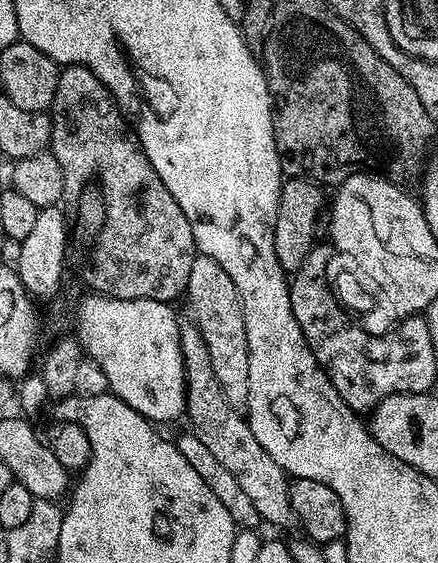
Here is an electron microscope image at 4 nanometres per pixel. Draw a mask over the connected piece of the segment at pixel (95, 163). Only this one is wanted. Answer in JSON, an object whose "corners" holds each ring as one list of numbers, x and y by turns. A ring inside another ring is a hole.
{"corners":[[84,65,60,68,57,95,51,104,49,116,49,152,55,156,57,163,61,163,61,171,65,175,64,198,78,198,84,192,82,189,95,176,99,176,99,181,103,184,103,223,97,230,99,238,95,241,91,266,87,269,87,281,95,288,92,290,96,294,116,297,122,301,157,299,175,303,178,297,182,298,187,292,189,270,193,268,193,259,197,255,193,227,189,219,185,219,185,211,181,211,177,199,169,195,169,187,161,183,161,175,153,171,153,163,149,163,139,137,131,128,130,121,119,110,119,105,105,87,105,83,101,83,101,79]]}

